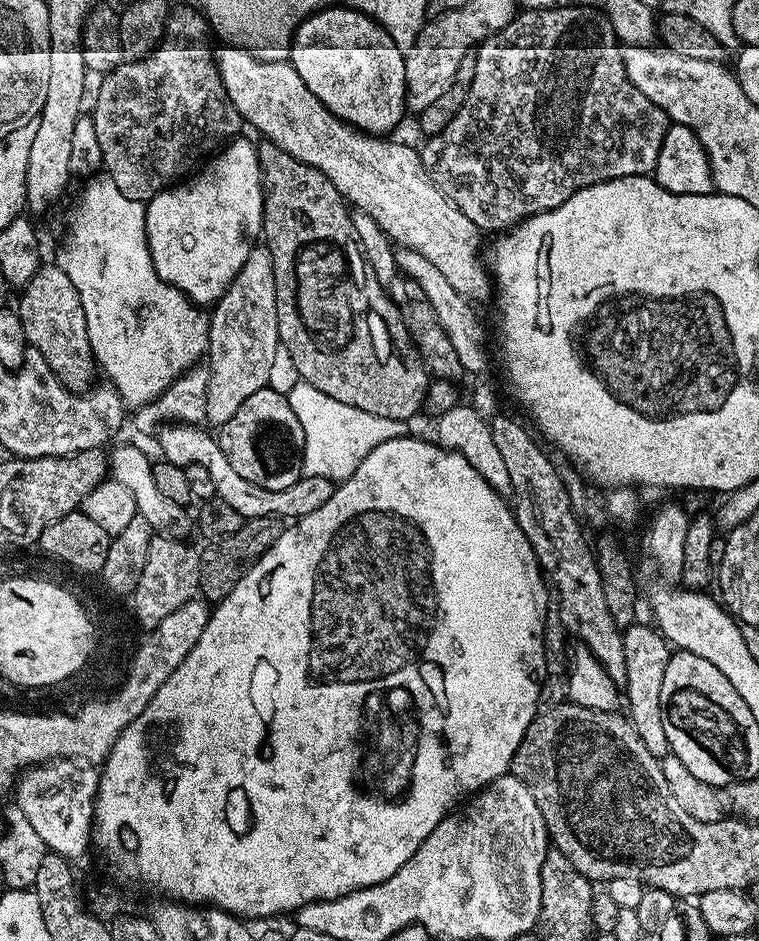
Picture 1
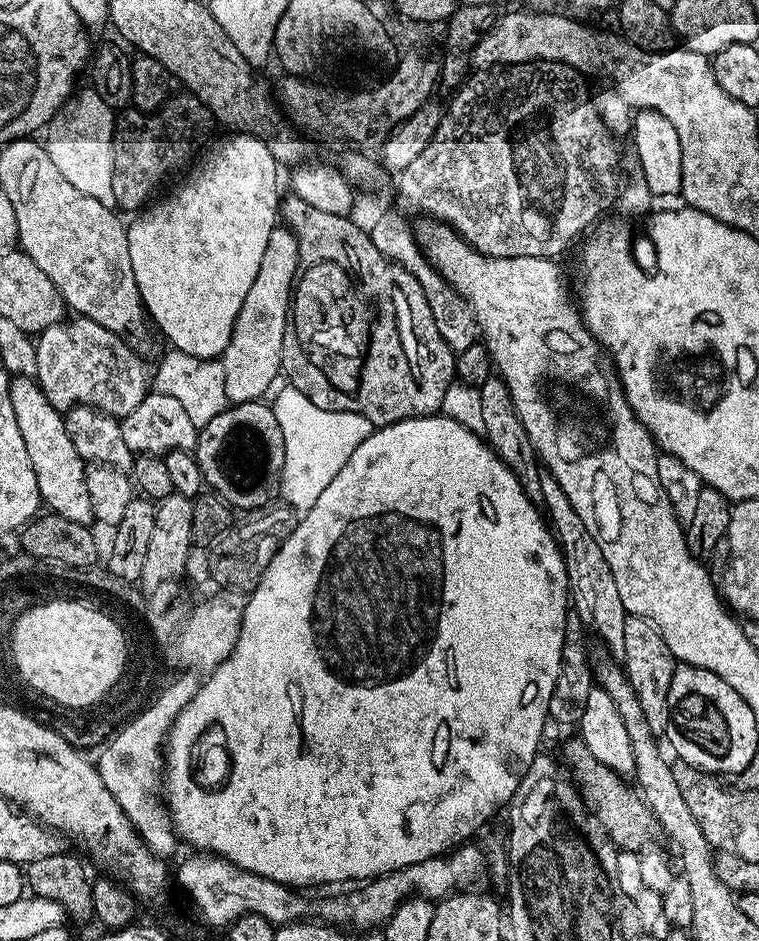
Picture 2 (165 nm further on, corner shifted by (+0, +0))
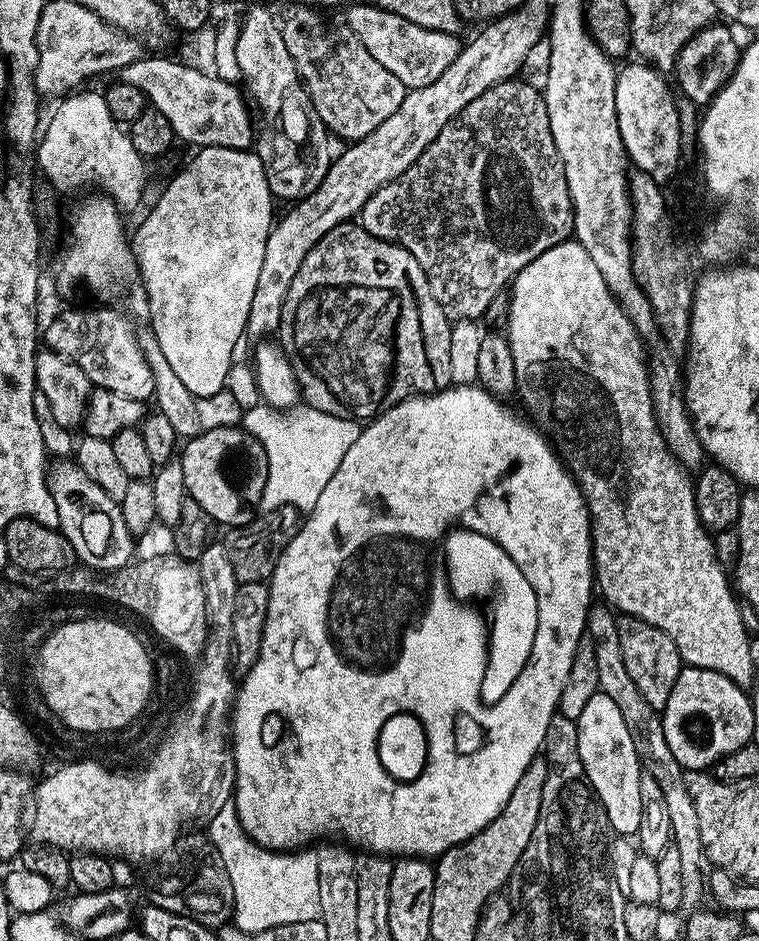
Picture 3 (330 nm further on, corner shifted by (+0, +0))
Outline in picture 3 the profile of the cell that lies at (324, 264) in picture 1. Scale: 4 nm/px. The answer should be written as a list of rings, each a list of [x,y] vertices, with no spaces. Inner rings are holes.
[[[358,222],[338,225],[314,245],[290,282],[278,329],[278,343],[288,356],[307,407],[342,416],[345,404],[353,417],[375,418],[412,396],[432,395],[432,366],[424,346],[420,308],[414,302],[418,300],[414,290],[426,290],[426,281],[414,254],[370,234]]]

